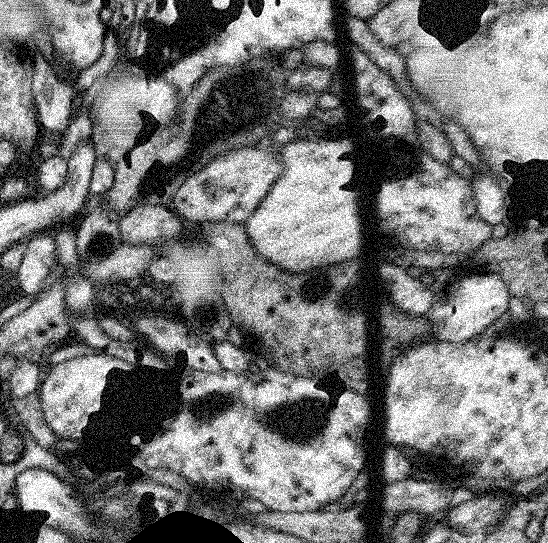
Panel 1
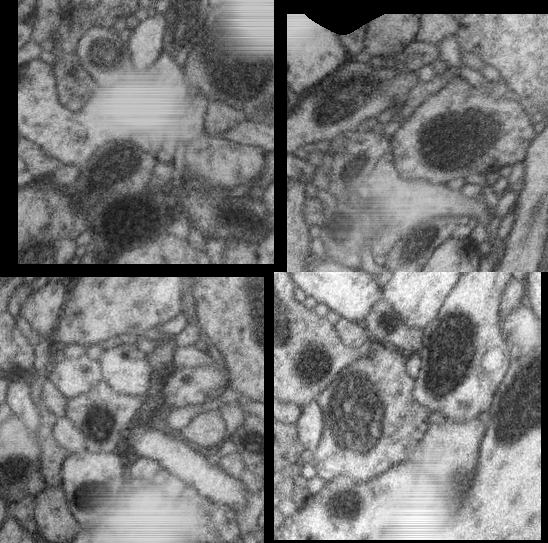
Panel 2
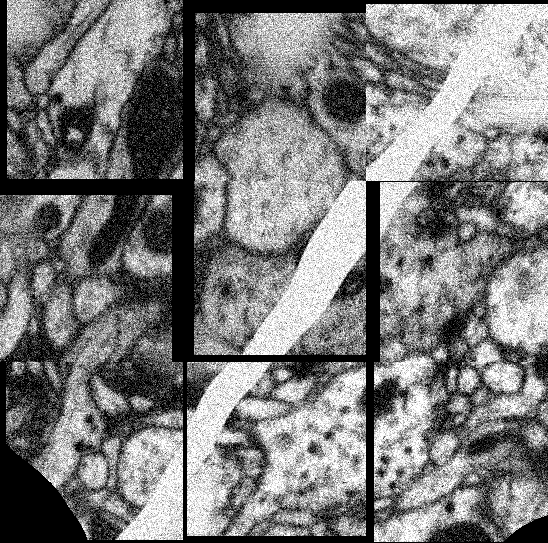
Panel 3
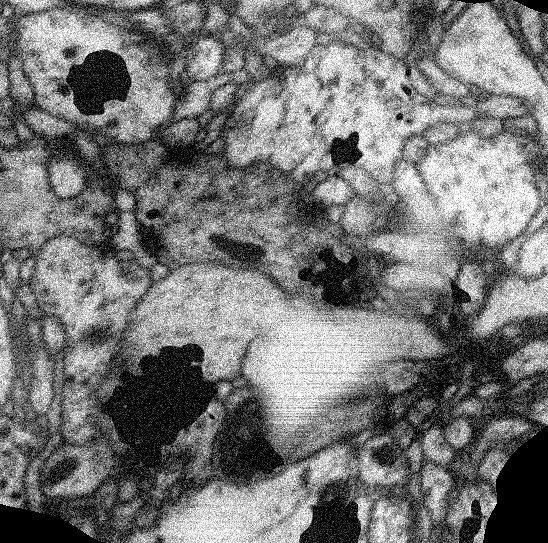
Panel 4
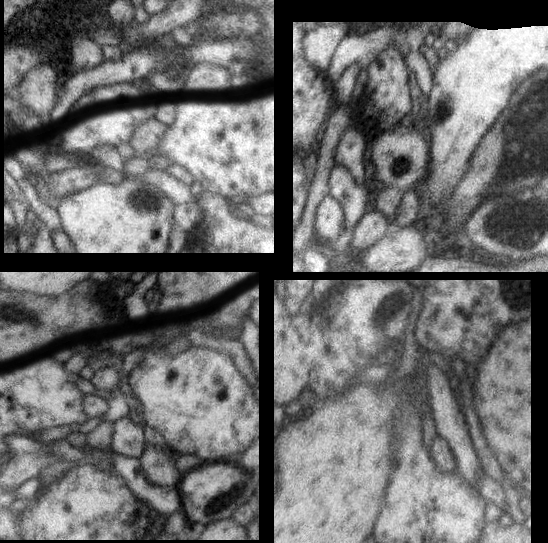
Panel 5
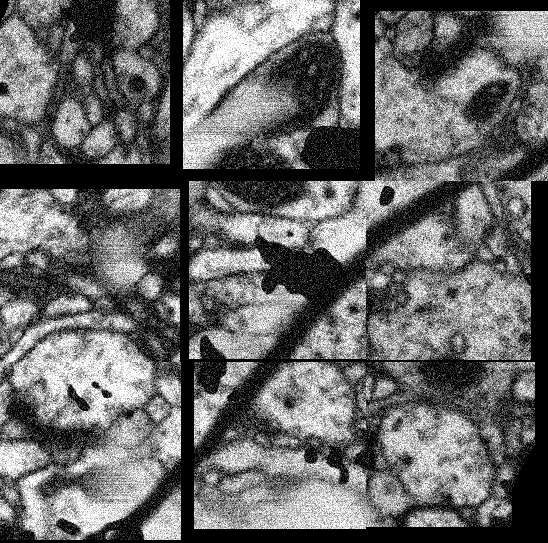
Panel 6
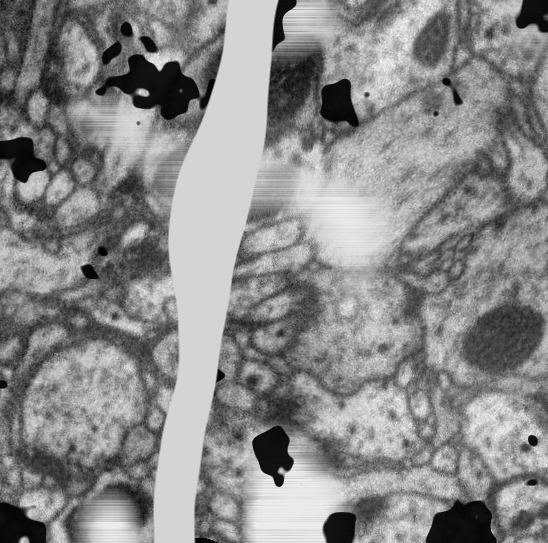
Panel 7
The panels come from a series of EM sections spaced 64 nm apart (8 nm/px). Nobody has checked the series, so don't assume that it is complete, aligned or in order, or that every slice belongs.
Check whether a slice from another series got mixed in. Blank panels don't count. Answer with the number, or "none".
2

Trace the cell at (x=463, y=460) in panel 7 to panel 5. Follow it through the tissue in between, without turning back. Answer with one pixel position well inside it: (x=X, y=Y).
(x=159, y=468)

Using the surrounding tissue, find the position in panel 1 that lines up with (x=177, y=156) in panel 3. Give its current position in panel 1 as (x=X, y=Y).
(x=243, y=144)

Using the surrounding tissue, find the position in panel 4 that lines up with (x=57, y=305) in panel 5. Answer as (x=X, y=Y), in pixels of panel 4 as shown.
(x=200, y=253)

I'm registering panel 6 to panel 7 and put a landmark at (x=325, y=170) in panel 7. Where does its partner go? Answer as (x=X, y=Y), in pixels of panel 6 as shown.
(x=363, y=186)

